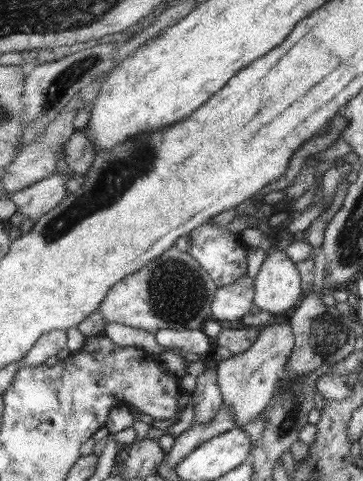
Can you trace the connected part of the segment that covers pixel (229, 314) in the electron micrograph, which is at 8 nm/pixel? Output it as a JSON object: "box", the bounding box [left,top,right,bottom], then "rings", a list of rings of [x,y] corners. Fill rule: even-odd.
{"box":[212,276,254,321],"rings":[[[248,276],[218,288],[214,295],[212,319],[233,321],[243,318],[254,306],[254,281]]]}

